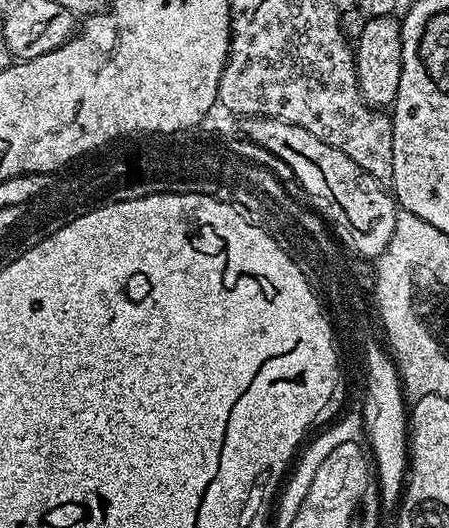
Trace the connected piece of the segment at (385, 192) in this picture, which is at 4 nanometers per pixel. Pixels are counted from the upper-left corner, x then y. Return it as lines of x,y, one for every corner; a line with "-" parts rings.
253,122
247,123
247,133
253,138
296,138
296,148
306,148
306,156
318,160
318,166
324,170
330,184
334,184
334,192
342,198
342,206
350,208
350,212
366,212
366,208
374,208
372,204
380,204
380,208
400,208
393,193
383,183
377,182
364,168
360,168
344,152
332,148
332,144
324,144
320,136
312,136
308,128
300,128
287,122

